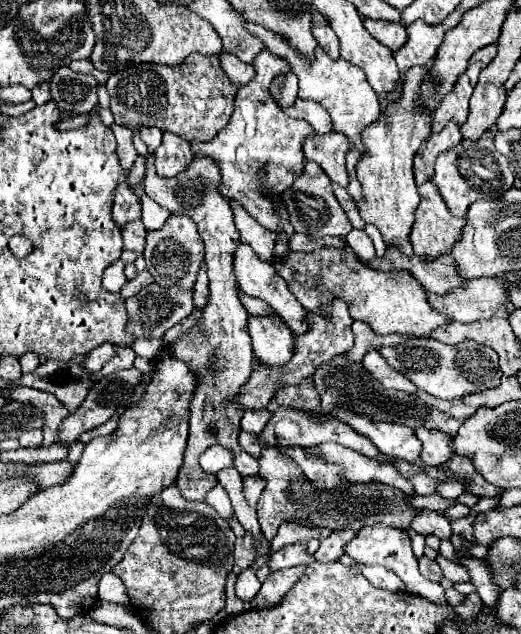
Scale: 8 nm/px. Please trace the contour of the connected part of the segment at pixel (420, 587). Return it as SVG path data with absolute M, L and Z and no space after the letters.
M372 525L372 527L362 527L358 531L358 535L354 537L354 541L348 541L348 547L344 547L344 553L354 559L356 563L362 563L362 565L382 565L386 567L388 571L394 571L404 583L406 583L406 591L408 593L414 593L414 595L420 595L420 597L426 597L430 599L432 603L436 605L446 605L446 597L444 597L444 589L440 583L432 583L428 579L424 579L418 571L418 561L412 553L412 547L410 547L410 537L406 531L402 529L394 529L394 527L386 527L386 525Z

